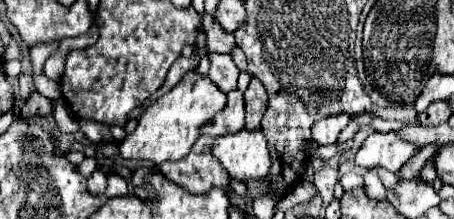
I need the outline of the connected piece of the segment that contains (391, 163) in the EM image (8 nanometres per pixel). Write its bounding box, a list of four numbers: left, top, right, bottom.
[356,133,418,173]

